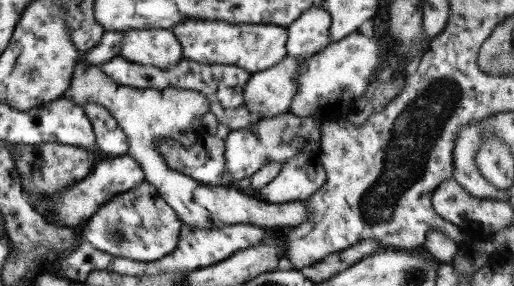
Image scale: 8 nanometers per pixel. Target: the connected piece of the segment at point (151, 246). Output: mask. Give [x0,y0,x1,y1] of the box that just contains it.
[79,180,183,262]

